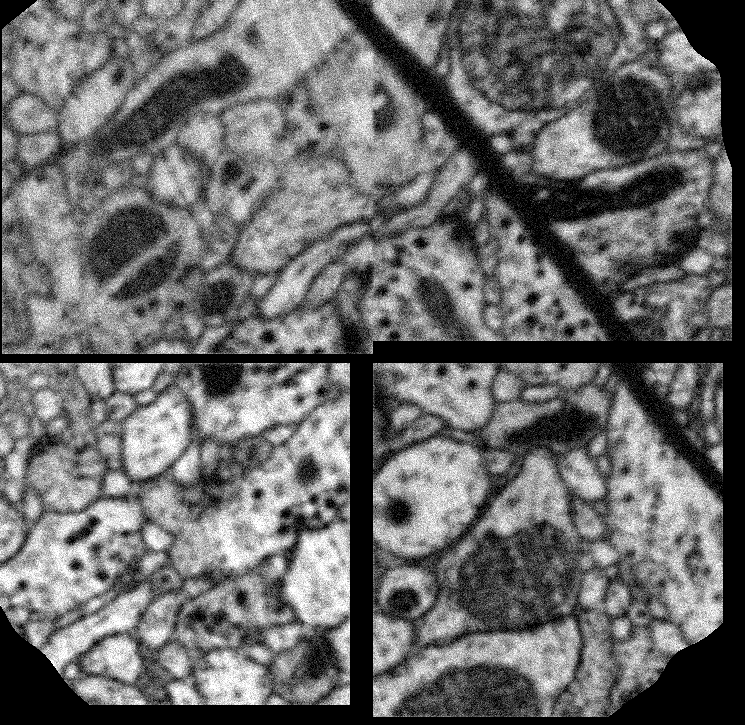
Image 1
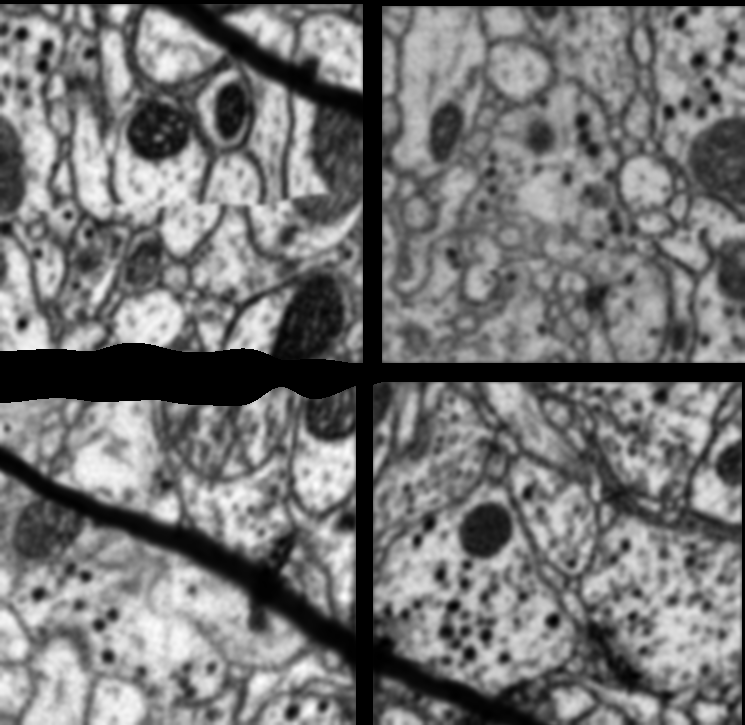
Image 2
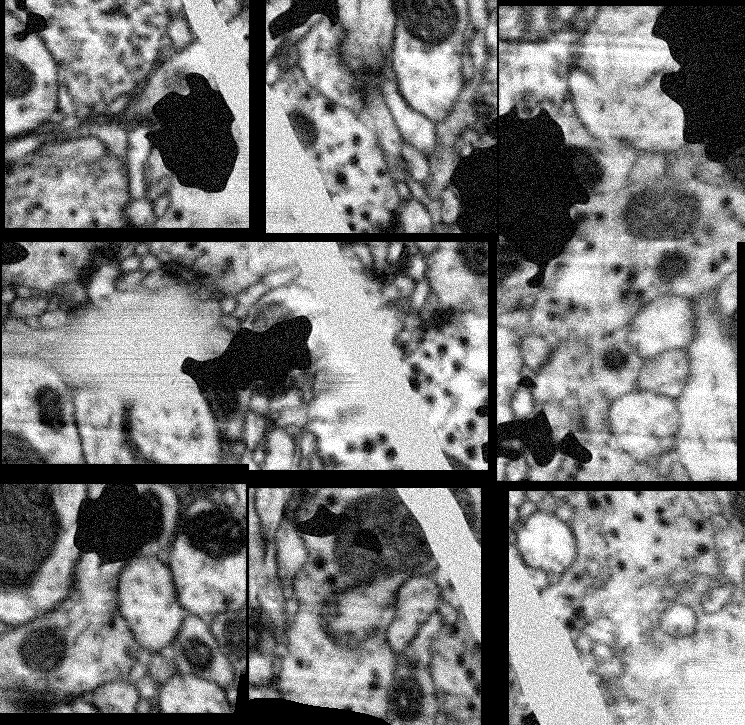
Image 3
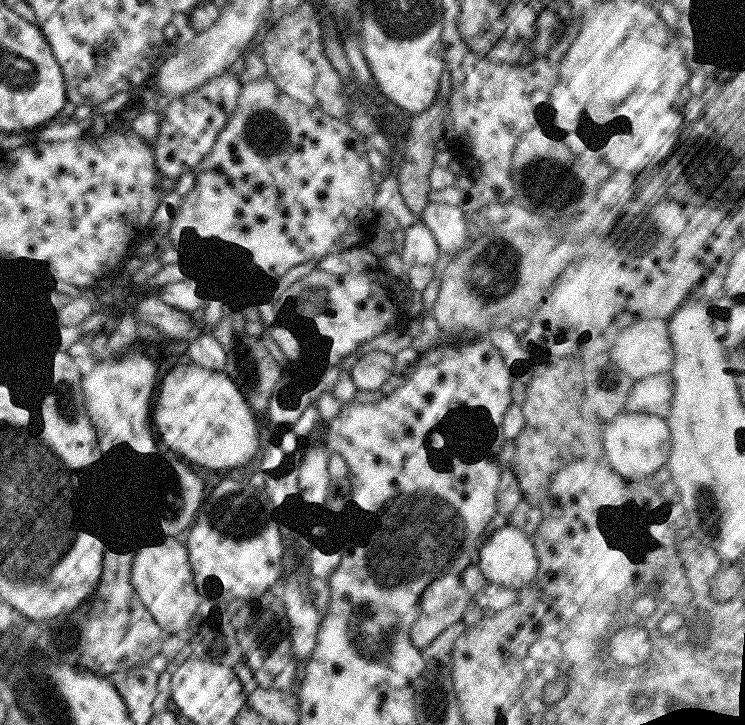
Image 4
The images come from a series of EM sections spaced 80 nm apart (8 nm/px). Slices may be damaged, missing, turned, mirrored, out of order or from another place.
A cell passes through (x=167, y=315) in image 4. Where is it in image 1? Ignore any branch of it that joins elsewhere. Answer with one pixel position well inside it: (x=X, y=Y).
(x=591, y=525)

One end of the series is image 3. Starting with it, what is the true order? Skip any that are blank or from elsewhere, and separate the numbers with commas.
3, 4, 2, 1

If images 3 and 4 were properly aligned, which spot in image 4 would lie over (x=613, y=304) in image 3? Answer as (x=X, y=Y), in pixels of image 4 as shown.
(x=603, y=330)

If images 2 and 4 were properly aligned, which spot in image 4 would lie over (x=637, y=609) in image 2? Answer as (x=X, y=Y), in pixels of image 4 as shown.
(x=111, y=206)

